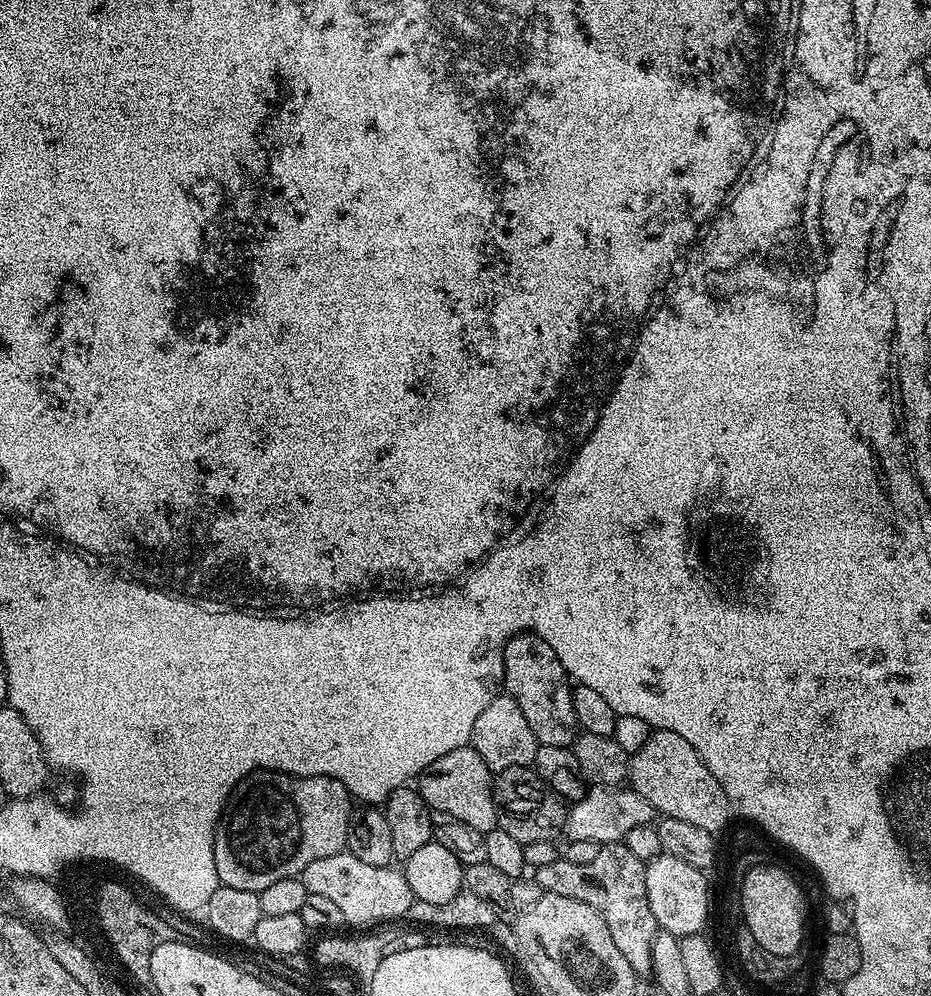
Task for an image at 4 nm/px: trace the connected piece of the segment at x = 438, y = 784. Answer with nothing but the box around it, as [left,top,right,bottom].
[418,746,497,834]

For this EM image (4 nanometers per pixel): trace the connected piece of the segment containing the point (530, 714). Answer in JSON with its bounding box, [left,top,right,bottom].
[503,634,580,747]

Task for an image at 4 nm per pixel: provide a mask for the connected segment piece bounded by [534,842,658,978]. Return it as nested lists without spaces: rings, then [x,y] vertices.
[[[609,842],[600,847],[598,854],[590,862],[570,862],[566,858],[552,860],[534,872],[541,893],[558,894],[562,898],[574,898],[586,902],[602,914],[614,946],[622,953],[622,958],[630,962],[630,970],[638,978],[648,978],[652,974],[652,947],[658,931],[654,914],[648,905],[646,894],[646,864],[631,850],[626,850],[622,842]]]

